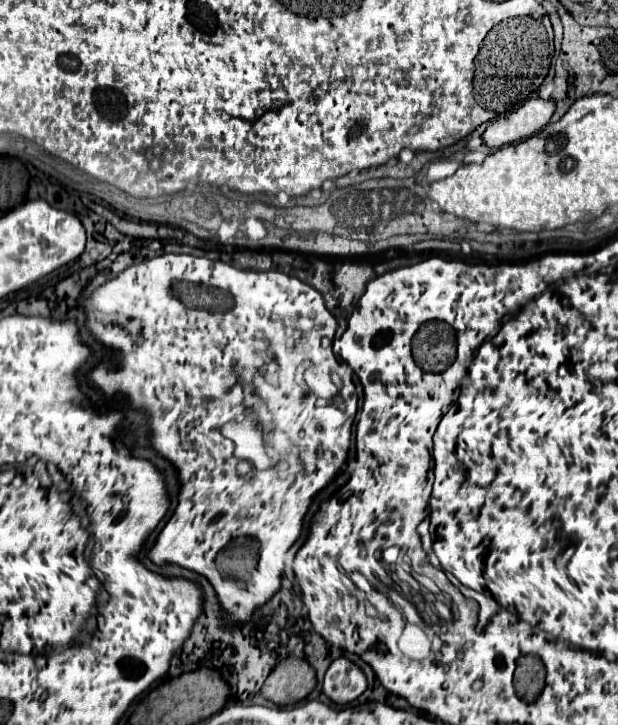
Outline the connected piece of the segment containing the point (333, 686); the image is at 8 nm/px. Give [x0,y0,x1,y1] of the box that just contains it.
[322,658,366,704]

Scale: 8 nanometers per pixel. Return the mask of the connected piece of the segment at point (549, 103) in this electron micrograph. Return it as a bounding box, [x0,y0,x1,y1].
[482,96,556,148]

